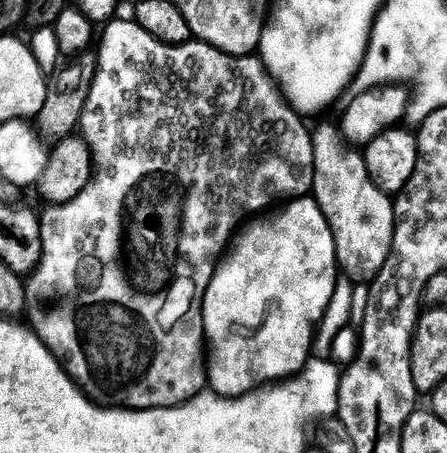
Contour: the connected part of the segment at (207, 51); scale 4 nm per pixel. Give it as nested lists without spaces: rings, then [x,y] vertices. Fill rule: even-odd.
[[[115,18],[111,20],[109,24],[105,25],[103,32],[106,33],[104,33],[103,36],[101,33],[100,43],[97,45],[97,48],[99,48],[98,56],[96,55],[96,71],[94,74],[94,81],[90,87],[90,93],[86,99],[86,105],[82,110],[80,123],[81,139],[85,140],[87,147],[90,148],[92,175],[89,182],[87,182],[87,184],[84,186],[84,190],[76,198],[72,198],[72,202],[47,207],[45,209],[47,212],[45,213],[43,211],[41,213],[42,260],[39,262],[37,270],[35,270],[29,279],[25,281],[25,315],[27,317],[30,316],[30,321],[28,321],[29,327],[44,342],[46,349],[48,349],[49,352],[57,358],[59,364],[61,364],[65,372],[70,375],[71,380],[78,385],[79,390],[83,392],[91,402],[107,408],[124,408],[127,410],[145,410],[147,408],[177,408],[179,404],[187,404],[187,402],[190,401],[190,399],[192,399],[194,396],[201,394],[208,384],[208,373],[206,371],[206,362],[208,356],[204,351],[204,345],[206,344],[206,331],[204,330],[204,314],[202,313],[202,307],[204,306],[206,291],[208,290],[208,286],[214,277],[215,268],[218,267],[224,253],[227,251],[228,245],[231,243],[232,237],[239,231],[240,225],[243,223],[243,221],[245,221],[247,218],[253,217],[255,214],[262,214],[267,210],[273,209],[279,202],[289,202],[299,198],[306,198],[311,195],[314,186],[314,138],[311,129],[309,127],[306,129],[306,124],[304,121],[302,121],[305,119],[303,119],[299,113],[295,112],[294,109],[287,104],[285,96],[279,92],[278,85],[270,79],[270,73],[267,72],[265,66],[262,64],[261,59],[259,59],[257,55],[251,54],[248,56],[230,56],[226,52],[216,50],[211,44],[204,44],[201,42],[191,42],[188,44],[176,45],[162,44],[156,38],[152,38],[152,34],[148,34],[144,29],[142,29],[142,27],[140,27],[139,24],[130,18],[127,18],[127,20],[121,20],[121,18]],[[64,288],[66,288],[66,290],[78,288],[80,296],[84,294],[84,298],[80,298],[80,296],[74,296],[74,300],[76,300],[76,304],[74,304],[74,316],[68,316],[68,318],[72,318],[74,322],[80,322],[80,326],[82,326],[82,328],[84,328],[84,332],[88,334],[88,338],[90,338],[90,342],[92,342],[92,346],[94,346],[96,354],[92,354],[92,352],[70,352],[70,350],[74,348],[74,344],[70,344],[70,342],[60,342],[60,322],[58,322],[58,314],[42,314],[42,312],[40,312],[40,306],[42,306],[40,302],[42,302],[42,298],[46,298],[46,296],[52,296],[54,292],[60,292],[60,290],[64,290]]]

